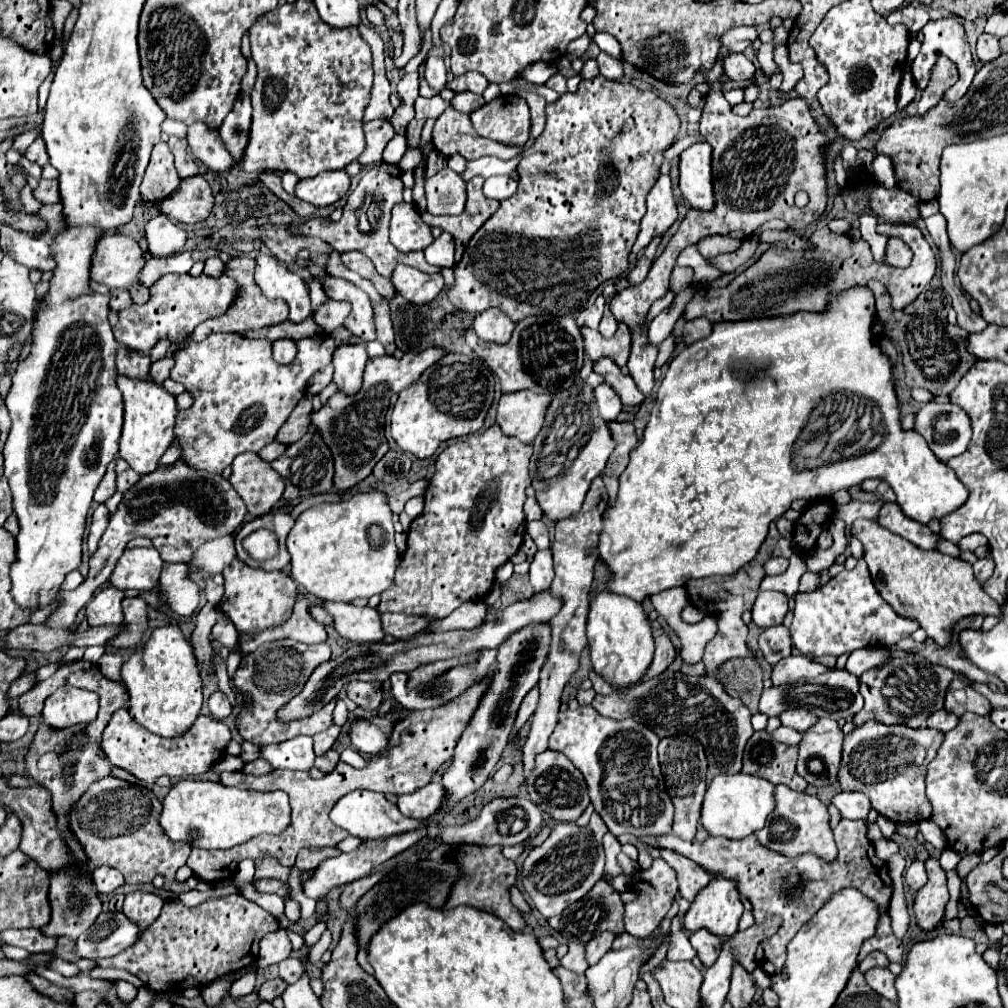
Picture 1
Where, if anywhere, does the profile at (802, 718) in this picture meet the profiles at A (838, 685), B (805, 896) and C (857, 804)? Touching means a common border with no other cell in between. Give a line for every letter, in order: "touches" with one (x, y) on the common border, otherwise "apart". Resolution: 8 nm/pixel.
A: touches (799, 707)
B: apart
C: apart

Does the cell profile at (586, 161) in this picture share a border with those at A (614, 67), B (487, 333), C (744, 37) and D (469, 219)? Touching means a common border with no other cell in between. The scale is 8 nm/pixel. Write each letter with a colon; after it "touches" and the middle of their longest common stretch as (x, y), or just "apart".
A: touches (609, 78)
B: touches (497, 309)
C: apart
D: touches (477, 230)

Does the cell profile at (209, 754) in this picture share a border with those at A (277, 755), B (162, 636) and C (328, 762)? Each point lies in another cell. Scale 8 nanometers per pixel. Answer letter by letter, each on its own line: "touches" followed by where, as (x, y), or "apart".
A: apart
B: touches (153, 732)
C: apart

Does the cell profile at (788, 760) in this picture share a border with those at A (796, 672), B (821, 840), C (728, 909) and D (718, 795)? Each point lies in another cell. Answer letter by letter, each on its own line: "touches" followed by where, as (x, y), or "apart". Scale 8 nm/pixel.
A: apart
B: touches (789, 787)
C: apart
D: touches (759, 776)

